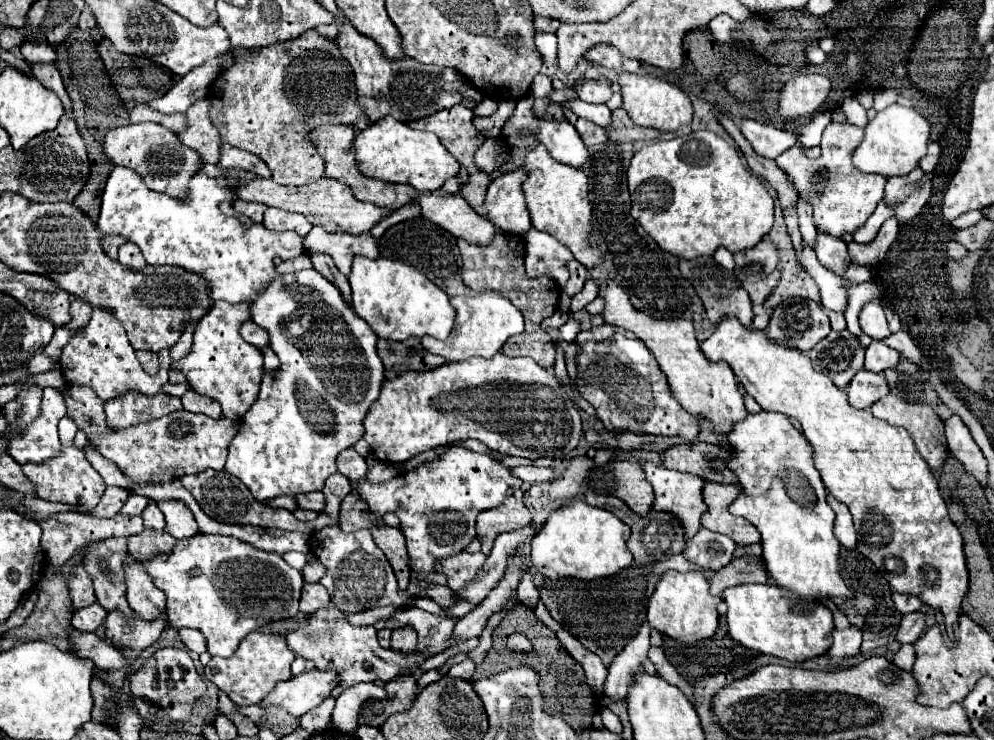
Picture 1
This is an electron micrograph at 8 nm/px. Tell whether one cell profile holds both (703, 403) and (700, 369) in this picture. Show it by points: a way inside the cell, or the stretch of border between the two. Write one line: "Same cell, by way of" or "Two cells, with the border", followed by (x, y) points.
Same cell, by way of (693, 386)

